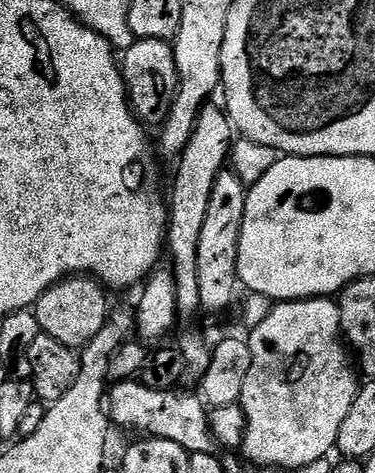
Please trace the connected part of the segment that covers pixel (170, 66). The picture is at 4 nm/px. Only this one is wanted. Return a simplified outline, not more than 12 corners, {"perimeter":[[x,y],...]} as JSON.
{"perimeter":[[137,39],[123,52],[132,114],[153,129],[180,88],[173,44]]}

